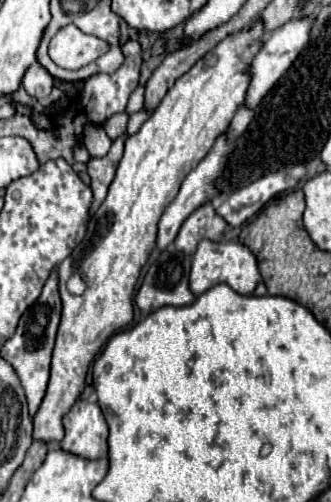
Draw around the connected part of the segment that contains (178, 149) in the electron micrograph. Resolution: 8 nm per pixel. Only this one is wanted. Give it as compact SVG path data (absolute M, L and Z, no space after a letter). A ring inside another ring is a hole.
M256 23L220 41L174 83L140 131L126 137L124 155L104 203L90 219L84 239L58 265L62 319L52 351L48 389L34 415L32 439L46 445L64 439L62 417L84 391L90 361L114 331L120 331L132 321L132 293L140 269L156 245L158 219L178 195L184 177L210 153L216 139L228 129L236 109L242 105L250 81L248 63L256 55L262 35L262 25ZM76 271L80 271L86 283L82 295L72 295L66 289L68 279Z

